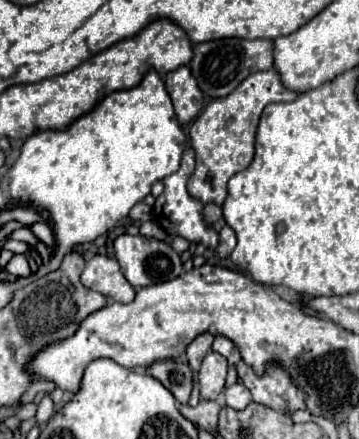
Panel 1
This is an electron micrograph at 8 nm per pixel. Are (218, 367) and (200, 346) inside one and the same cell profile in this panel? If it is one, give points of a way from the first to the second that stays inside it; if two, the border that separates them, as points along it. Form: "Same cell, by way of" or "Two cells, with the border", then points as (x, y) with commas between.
Two cells, with the border (196, 374), (200, 371), (203, 359), (206, 357), (206, 354), (208, 354), (208, 352), (211, 351)

